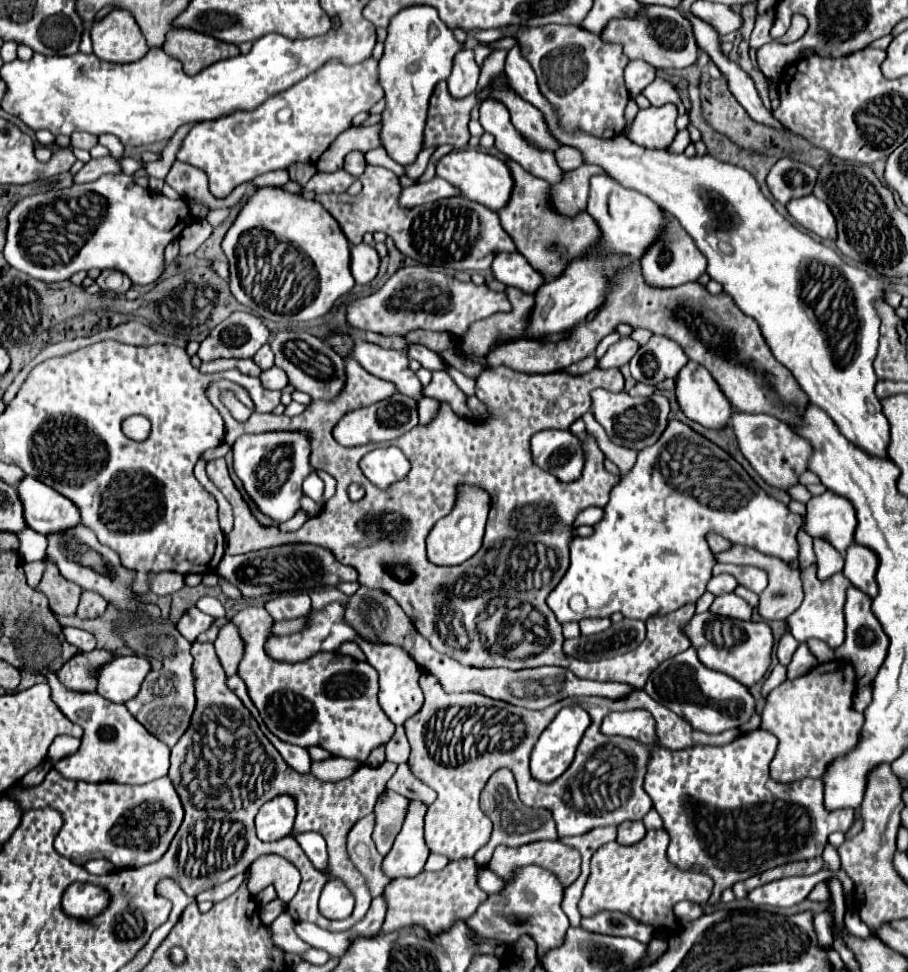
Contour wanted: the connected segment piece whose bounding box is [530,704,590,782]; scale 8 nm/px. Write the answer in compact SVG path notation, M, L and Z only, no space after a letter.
M574 704L574 706L562 708L558 712L558 716L550 722L550 726L544 730L544 734L540 736L540 740L536 742L536 746L530 754L530 774L532 774L532 778L538 780L538 782L552 782L558 776L562 776L574 760L574 752L576 752L576 748L582 740L586 726L590 726L590 716L582 706Z

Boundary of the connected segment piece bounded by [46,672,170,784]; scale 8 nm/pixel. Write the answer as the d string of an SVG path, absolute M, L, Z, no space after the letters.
M56 672L46 674L46 682L52 690L52 702L64 712L64 716L84 728L80 748L54 764L54 768L70 780L84 782L118 782L118 784L148 784L168 774L170 748L152 736L124 704L110 702L94 692L76 692L58 680Z

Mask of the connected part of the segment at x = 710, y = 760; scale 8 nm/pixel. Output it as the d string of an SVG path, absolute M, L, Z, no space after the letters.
M646 710L610 712L600 726L604 736L622 736L642 742L650 748L650 760L644 776L644 790L652 798L652 808L660 814L664 830L670 836L668 858L682 870L698 870L714 880L714 892L708 904L716 904L724 888L732 888L734 882L746 880L754 874L770 870L780 864L822 856L828 836L836 830L848 832L854 820L852 808L828 812L822 802L822 782L816 778L804 778L790 784L782 784L770 778L768 764L774 758L778 740L766 730L754 730L740 734L724 746L698 744L684 750L668 750L658 746L655 720Z

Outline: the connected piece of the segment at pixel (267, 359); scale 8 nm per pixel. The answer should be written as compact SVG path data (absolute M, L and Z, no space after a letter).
M268 344L262 346L252 360L254 360L262 370L268 370L268 368L274 366L274 354L270 354L270 346L268 346Z

